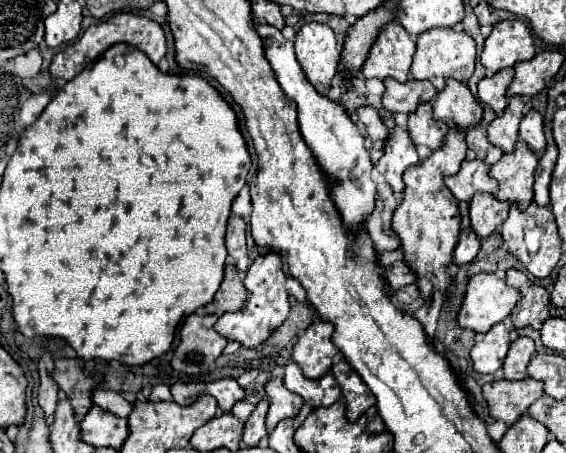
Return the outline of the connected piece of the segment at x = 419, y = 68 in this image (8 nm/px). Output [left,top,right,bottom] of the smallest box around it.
[410,27,476,91]

